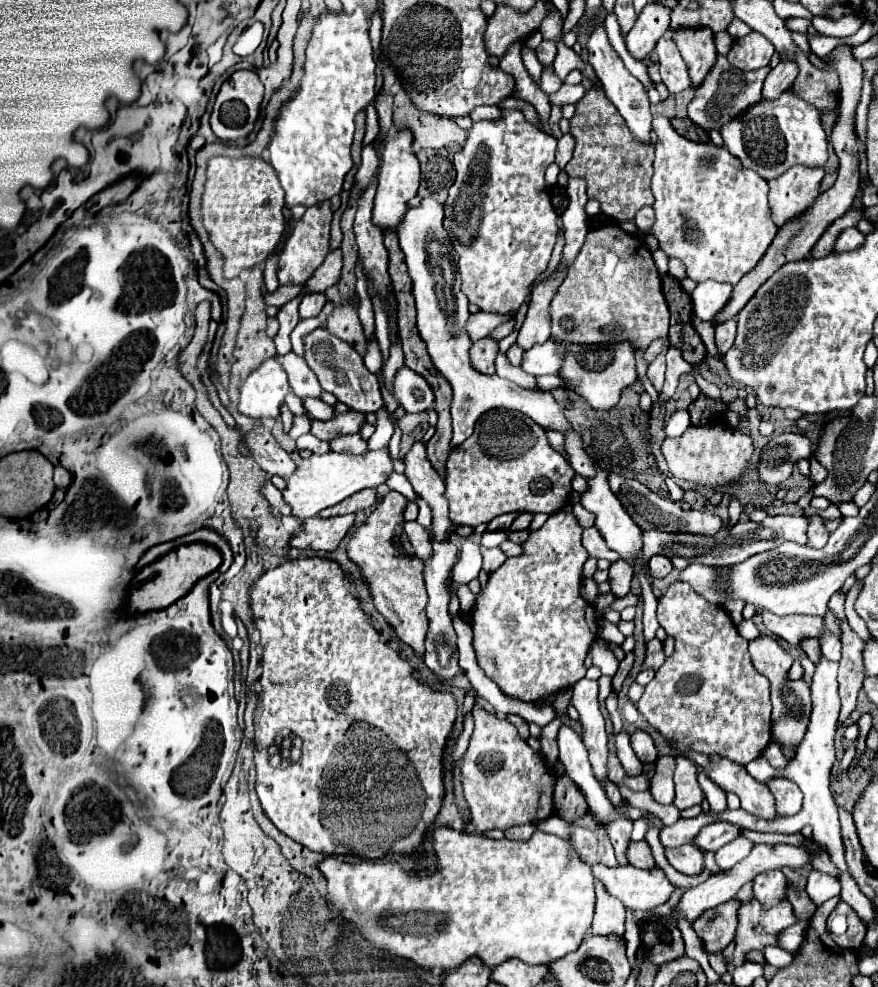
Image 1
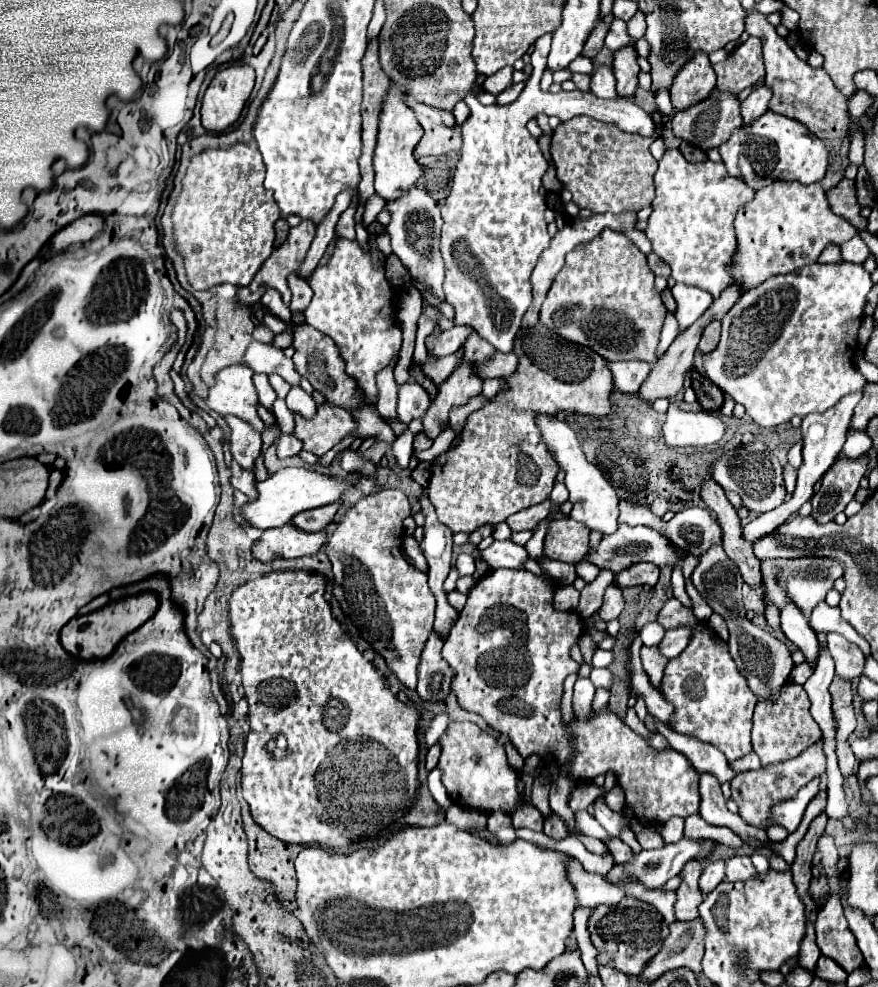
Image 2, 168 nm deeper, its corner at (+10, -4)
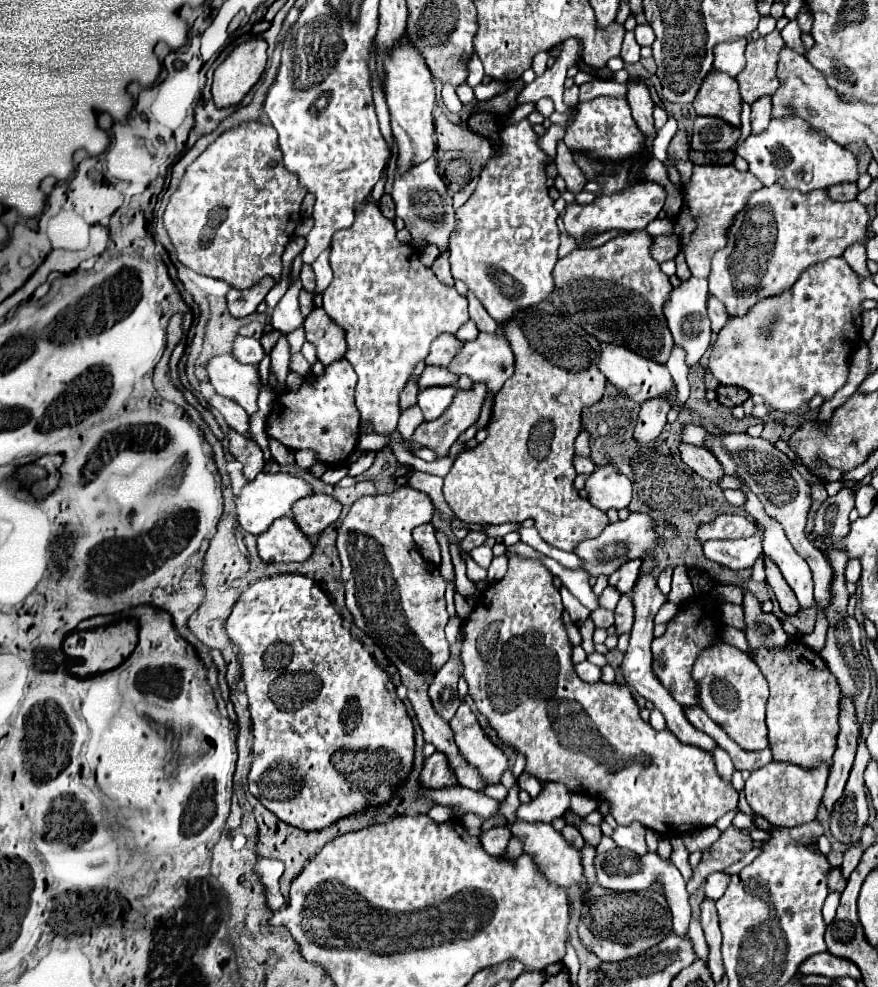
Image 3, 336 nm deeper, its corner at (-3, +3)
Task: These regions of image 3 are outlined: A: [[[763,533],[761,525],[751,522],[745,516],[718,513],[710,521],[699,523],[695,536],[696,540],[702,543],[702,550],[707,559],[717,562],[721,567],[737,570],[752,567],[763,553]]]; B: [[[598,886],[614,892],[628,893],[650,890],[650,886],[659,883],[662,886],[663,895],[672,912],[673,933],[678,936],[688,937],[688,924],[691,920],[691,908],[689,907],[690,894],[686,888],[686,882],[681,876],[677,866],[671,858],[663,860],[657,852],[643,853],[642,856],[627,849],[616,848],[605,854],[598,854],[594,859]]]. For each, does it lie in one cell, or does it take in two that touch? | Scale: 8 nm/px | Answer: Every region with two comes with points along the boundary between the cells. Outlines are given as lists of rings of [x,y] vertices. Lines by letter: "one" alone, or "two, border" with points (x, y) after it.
A: two, border (757, 524), (755, 530), (748, 536), (710, 539), (702, 543)
B: one

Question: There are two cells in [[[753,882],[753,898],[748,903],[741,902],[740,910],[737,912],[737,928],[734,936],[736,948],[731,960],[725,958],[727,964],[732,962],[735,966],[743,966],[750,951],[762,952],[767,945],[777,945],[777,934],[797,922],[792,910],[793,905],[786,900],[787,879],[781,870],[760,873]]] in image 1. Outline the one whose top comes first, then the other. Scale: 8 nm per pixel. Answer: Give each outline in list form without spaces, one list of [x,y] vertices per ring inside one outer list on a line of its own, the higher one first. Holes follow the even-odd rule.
[[[781,870],[760,873],[753,882],[753,898],[759,900],[762,908],[771,908],[787,899],[787,879]]]
[[[755,898],[748,903],[741,902],[734,936],[736,948],[731,960],[725,958],[726,963],[743,966],[750,951],[762,952],[767,945],[777,945],[777,934],[797,922],[792,907],[787,900],[781,900],[781,903],[767,909],[762,908]]]

